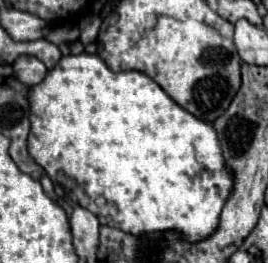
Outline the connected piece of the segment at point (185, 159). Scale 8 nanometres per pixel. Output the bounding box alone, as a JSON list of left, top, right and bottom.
[27,52,233,240]

